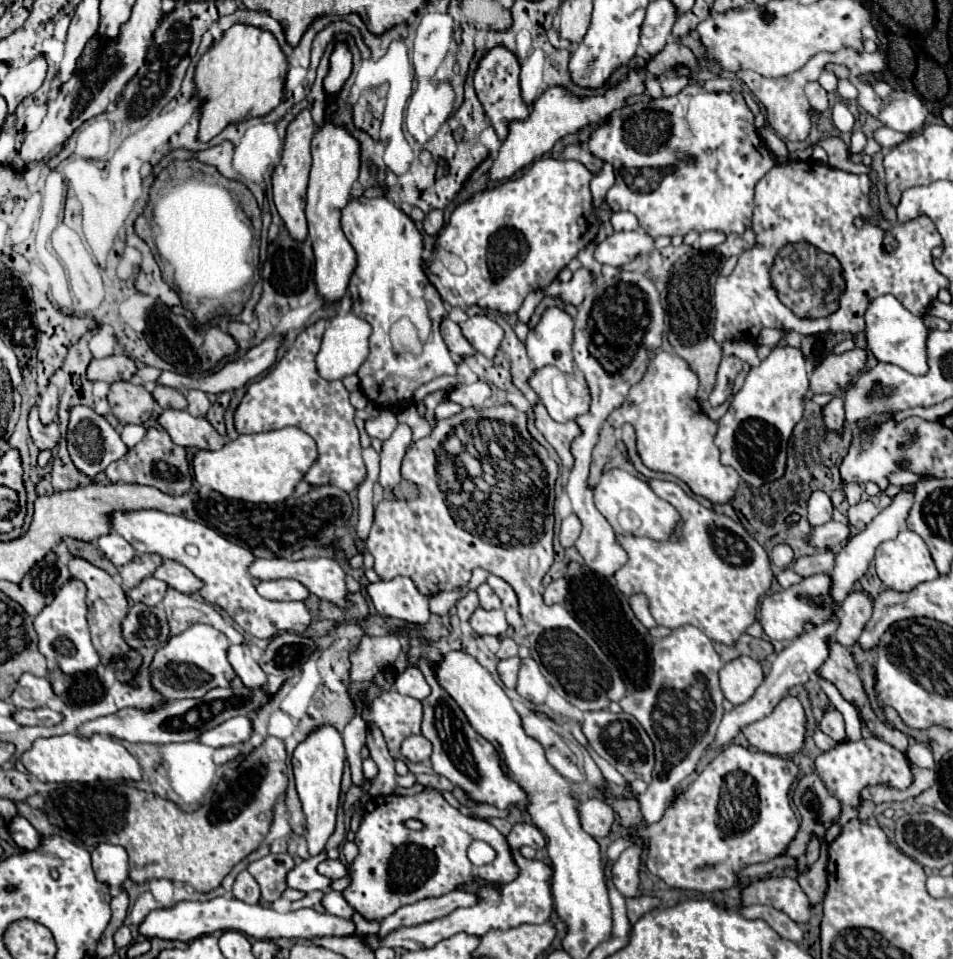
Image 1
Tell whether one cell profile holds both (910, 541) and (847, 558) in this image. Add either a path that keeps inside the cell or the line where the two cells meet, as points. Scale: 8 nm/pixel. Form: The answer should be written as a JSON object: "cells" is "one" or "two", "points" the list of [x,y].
{"cells":"two","points":[[873,561],[876,548],[882,542],[896,538],[901,527],[904,526]]}

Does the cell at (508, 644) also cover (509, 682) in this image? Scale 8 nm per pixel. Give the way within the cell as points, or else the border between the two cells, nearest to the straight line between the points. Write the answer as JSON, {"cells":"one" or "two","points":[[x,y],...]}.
{"cells":"two","points":[[499,660],[505,660],[506,658],[513,658],[514,656],[519,655]]}

